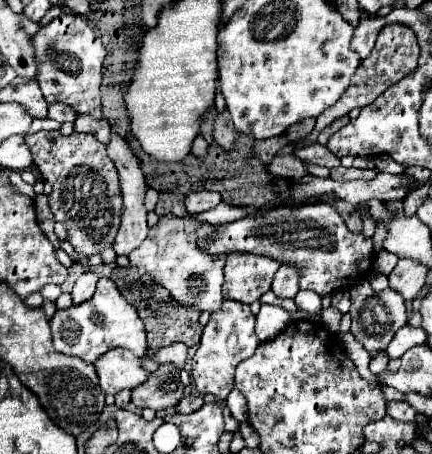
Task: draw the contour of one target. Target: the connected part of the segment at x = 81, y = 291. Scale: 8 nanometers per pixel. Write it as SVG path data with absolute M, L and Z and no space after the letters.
M94 271L84 273L84 275L76 281L76 285L74 285L74 289L72 289L72 303L84 303L84 301L88 301L88 299L94 295L96 283L98 283L98 275L96 275Z

